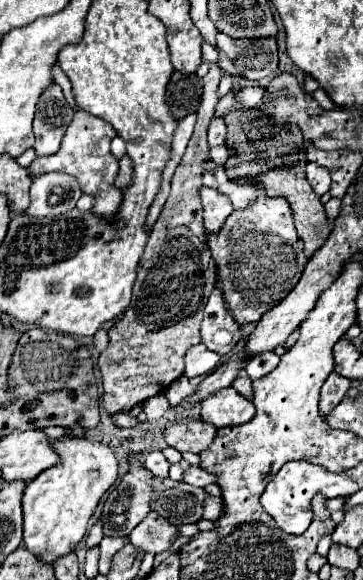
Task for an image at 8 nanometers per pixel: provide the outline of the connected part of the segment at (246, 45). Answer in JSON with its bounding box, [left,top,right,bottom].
[218,34,278,82]

